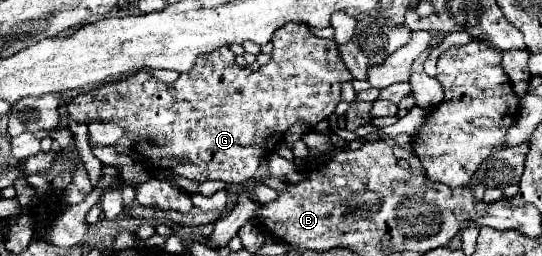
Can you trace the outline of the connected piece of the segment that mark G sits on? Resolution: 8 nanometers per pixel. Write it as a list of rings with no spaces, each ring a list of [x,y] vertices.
[[[285,25],[273,35],[273,47],[269,63],[257,71],[239,67],[233,51],[225,47],[197,57],[195,65],[187,73],[181,73],[173,85],[167,85],[155,79],[147,69],[141,69],[127,79],[105,83],[97,89],[75,95],[67,101],[67,111],[75,121],[95,119],[101,123],[121,125],[125,135],[135,141],[135,151],[153,167],[163,167],[191,181],[217,179],[239,185],[253,177],[261,159],[275,149],[289,125],[301,119],[315,127],[319,121],[333,115],[341,101],[341,83],[353,81],[349,69],[341,61],[337,43],[333,39],[315,37],[307,25]]]

